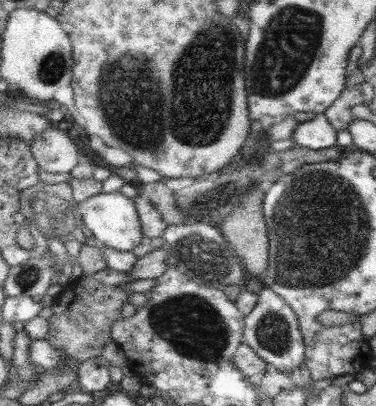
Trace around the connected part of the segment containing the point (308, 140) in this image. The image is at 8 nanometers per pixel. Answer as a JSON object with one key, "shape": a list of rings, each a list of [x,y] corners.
{"shape":[[[324,113],[316,114],[308,121],[299,122],[294,127],[294,134],[290,140],[295,146],[302,146],[309,150],[335,147],[335,130],[326,120]]]}

